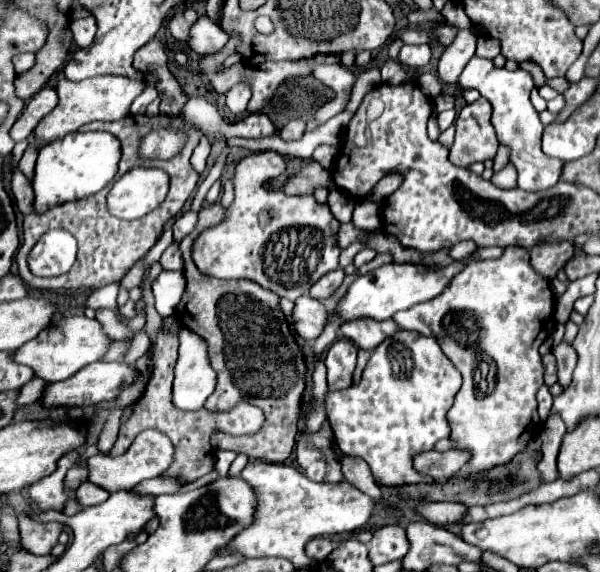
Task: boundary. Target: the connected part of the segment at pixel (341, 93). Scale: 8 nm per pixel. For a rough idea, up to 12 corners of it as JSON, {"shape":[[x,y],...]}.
{"shape":[[316,64],[314,78],[334,90],[306,130],[340,114],[356,74],[340,64]]}

